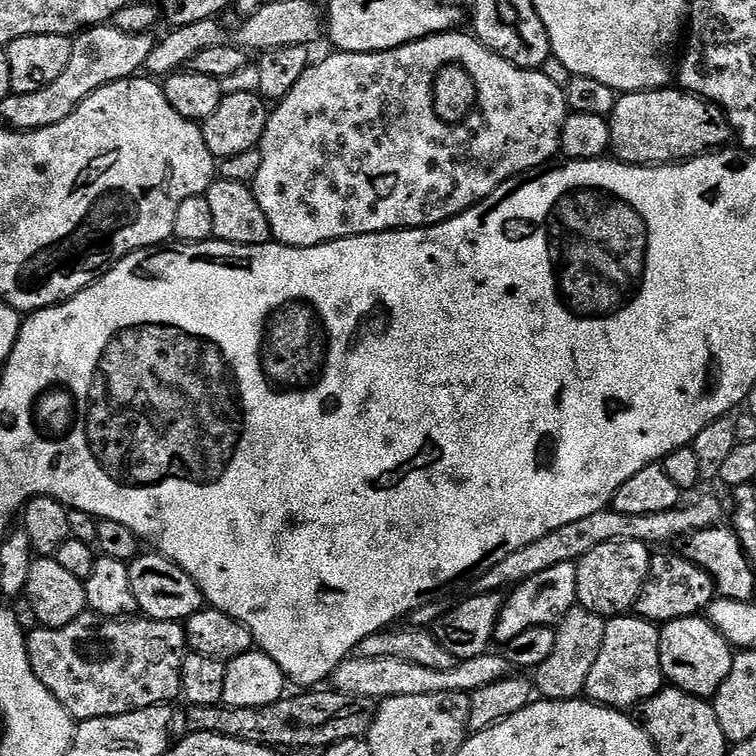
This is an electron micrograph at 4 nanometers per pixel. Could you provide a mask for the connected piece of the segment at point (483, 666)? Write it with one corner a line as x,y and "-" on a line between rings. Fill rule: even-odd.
489,650
478,658
466,658
454,666
454,670
430,670
426,666
414,666
414,662
402,662
398,658
358,658
353,655
343,660
330,677
335,691
348,696
370,696
379,702
386,698
402,698
418,694
442,694
443,692
466,692
482,690
490,682
498,682
509,675
510,669
503,654

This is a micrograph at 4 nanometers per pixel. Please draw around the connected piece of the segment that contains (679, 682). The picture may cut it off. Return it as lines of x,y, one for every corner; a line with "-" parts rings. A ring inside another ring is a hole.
703,615
678,618
660,628
660,665
665,681
691,696
715,697
732,669
734,648

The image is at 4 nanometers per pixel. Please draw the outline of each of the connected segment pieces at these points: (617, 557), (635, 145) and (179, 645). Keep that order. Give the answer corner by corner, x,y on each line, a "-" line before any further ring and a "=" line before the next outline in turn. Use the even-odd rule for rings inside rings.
629,540
606,542
590,550
575,563
577,605
605,618
631,613
642,594
652,558
649,545
=
676,86
623,93
607,122
612,139
611,155
621,164
659,166
687,162
695,156
723,149
730,140
728,117
723,108
=
85,614
70,626
36,626
27,633
34,674
58,698
73,721
130,714
180,696
182,664
190,651
184,624
136,619

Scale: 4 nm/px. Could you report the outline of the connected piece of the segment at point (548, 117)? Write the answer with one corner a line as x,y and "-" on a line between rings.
439,32
436,36
428,36
425,40
416,40
385,52
336,50
331,53
333,56
309,64
293,89
271,109
266,130
258,145
262,154
262,167
258,169
258,178
254,178
250,185
252,193
258,198
258,206
262,206
262,214
266,214
266,222
270,222
275,243
291,248
309,248
362,234
394,232
401,228
430,228
433,224
459,216
468,208
475,208
512,177
543,169
549,162
555,161
552,159
560,152
562,126
570,114
563,87
559,83
556,85
547,76
547,71
514,66
479,43
475,35
465,32

